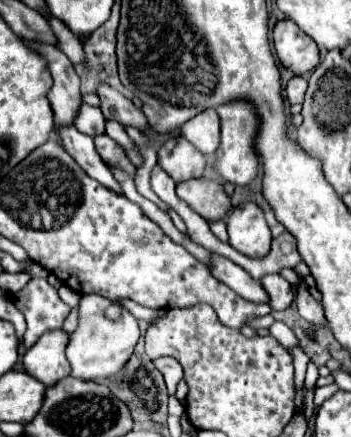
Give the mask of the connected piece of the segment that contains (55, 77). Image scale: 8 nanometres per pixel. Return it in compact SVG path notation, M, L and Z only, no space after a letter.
M26 42L32 50L36 50L48 64L48 70L52 74L52 88L48 92L48 100L54 110L54 122L56 126L72 124L74 116L82 104L80 94L80 78L68 60L68 56L52 44L32 44Z

